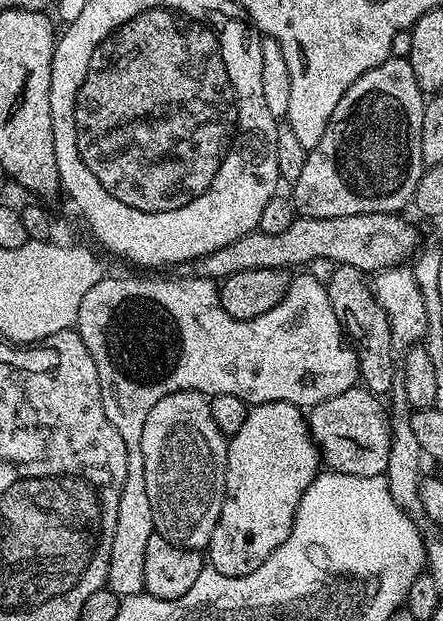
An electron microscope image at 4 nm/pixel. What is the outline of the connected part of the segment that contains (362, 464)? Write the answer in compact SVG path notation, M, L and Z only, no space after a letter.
M355 386L309 409L310 434L329 471L353 476L381 476L385 473L390 453L392 420L389 415L386 417L386 408L382 403L374 393Z

